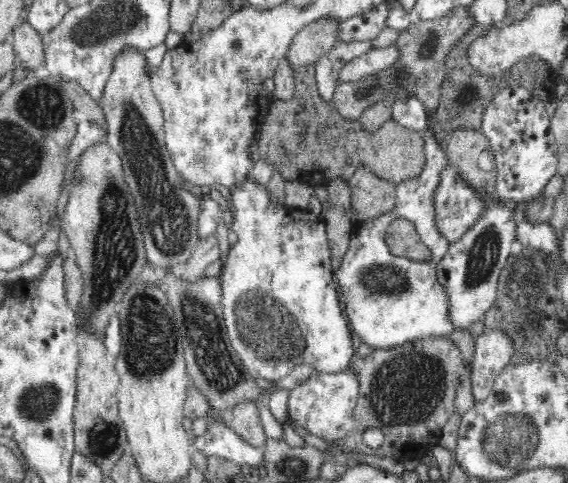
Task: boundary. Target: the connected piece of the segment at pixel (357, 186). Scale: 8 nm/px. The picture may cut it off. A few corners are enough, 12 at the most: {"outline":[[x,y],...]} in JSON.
{"outline":[[358,161],[348,179],[357,224],[395,206],[397,184]]}

